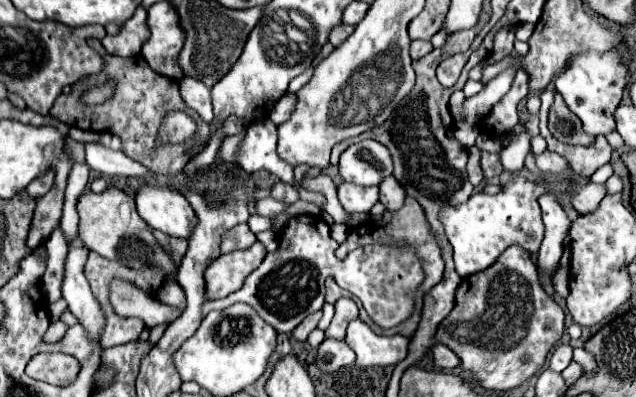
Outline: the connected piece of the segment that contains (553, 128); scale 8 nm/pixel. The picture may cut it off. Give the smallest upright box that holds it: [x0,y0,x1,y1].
[548,93,594,145]

